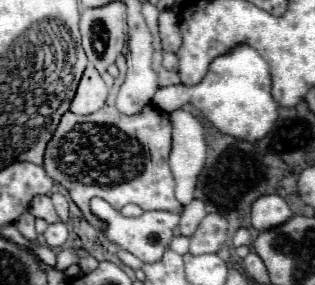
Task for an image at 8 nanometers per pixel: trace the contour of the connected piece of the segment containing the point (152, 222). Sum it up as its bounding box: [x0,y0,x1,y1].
[90,198,180,262]

